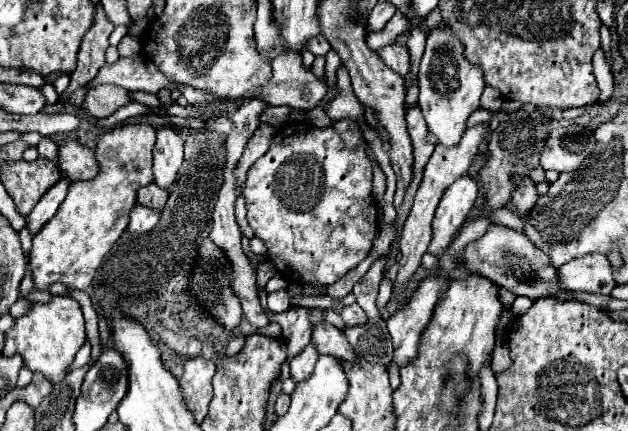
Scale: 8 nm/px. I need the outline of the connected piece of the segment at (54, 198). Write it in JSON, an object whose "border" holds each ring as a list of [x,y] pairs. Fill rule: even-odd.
{"border":[[[67,176],[61,178],[61,182],[57,182],[33,208],[33,212],[27,216],[27,230],[31,232],[31,236],[35,236],[57,212],[59,204],[65,200],[67,196],[67,188],[69,188],[71,180]]]}

